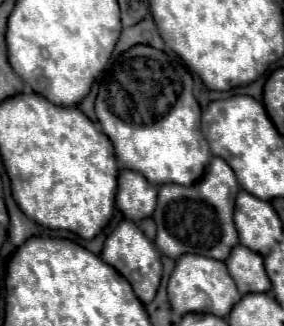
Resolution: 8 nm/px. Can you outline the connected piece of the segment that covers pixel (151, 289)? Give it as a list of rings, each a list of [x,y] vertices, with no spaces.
[[[121,221],[117,229],[107,237],[101,251],[101,259],[107,261],[111,267],[115,267],[119,273],[123,273],[127,281],[131,281],[131,287],[135,295],[141,299],[141,303],[147,305],[153,301],[159,281],[161,281],[161,257],[153,241],[149,241],[131,221]]]

